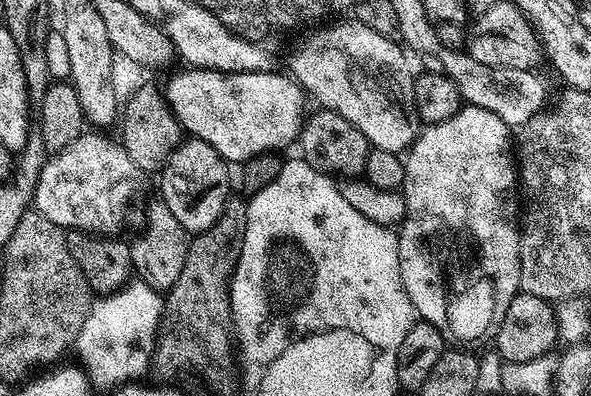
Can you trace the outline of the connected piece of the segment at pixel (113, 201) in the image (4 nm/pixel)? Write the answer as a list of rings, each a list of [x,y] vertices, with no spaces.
[[[83,133],[66,150],[45,162],[38,177],[34,207],[59,227],[112,237],[140,195],[142,172],[123,143],[107,139],[104,133],[96,134],[100,135]]]

